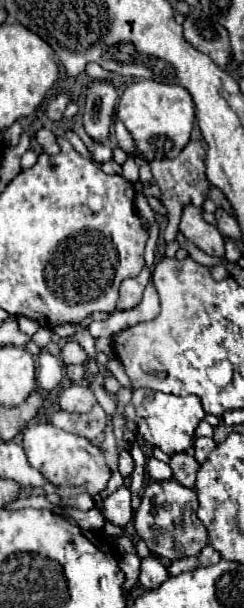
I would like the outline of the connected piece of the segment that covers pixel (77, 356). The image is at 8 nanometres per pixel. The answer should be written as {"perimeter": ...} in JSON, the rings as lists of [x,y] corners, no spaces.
{"perimeter":[[[69,340],[61,350],[61,360],[65,364],[87,364],[89,362],[89,354],[83,350],[83,346],[79,342]]]}

